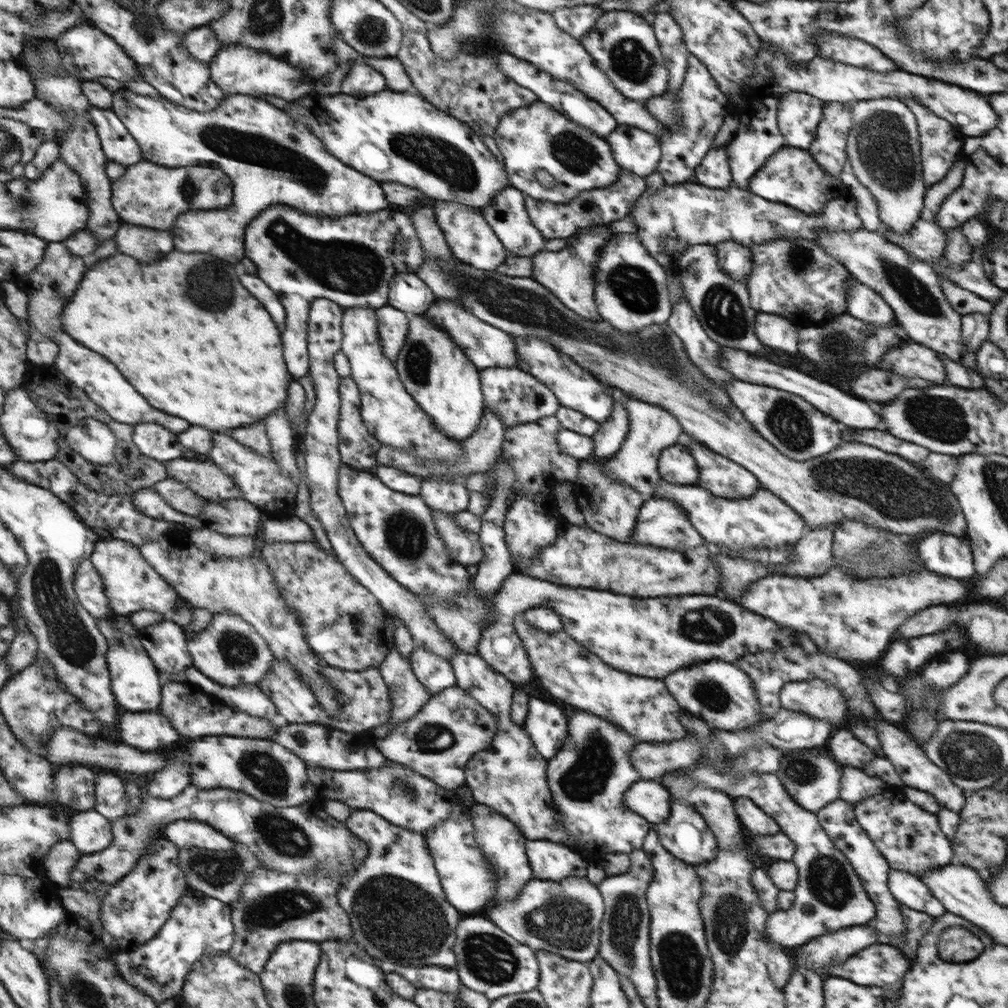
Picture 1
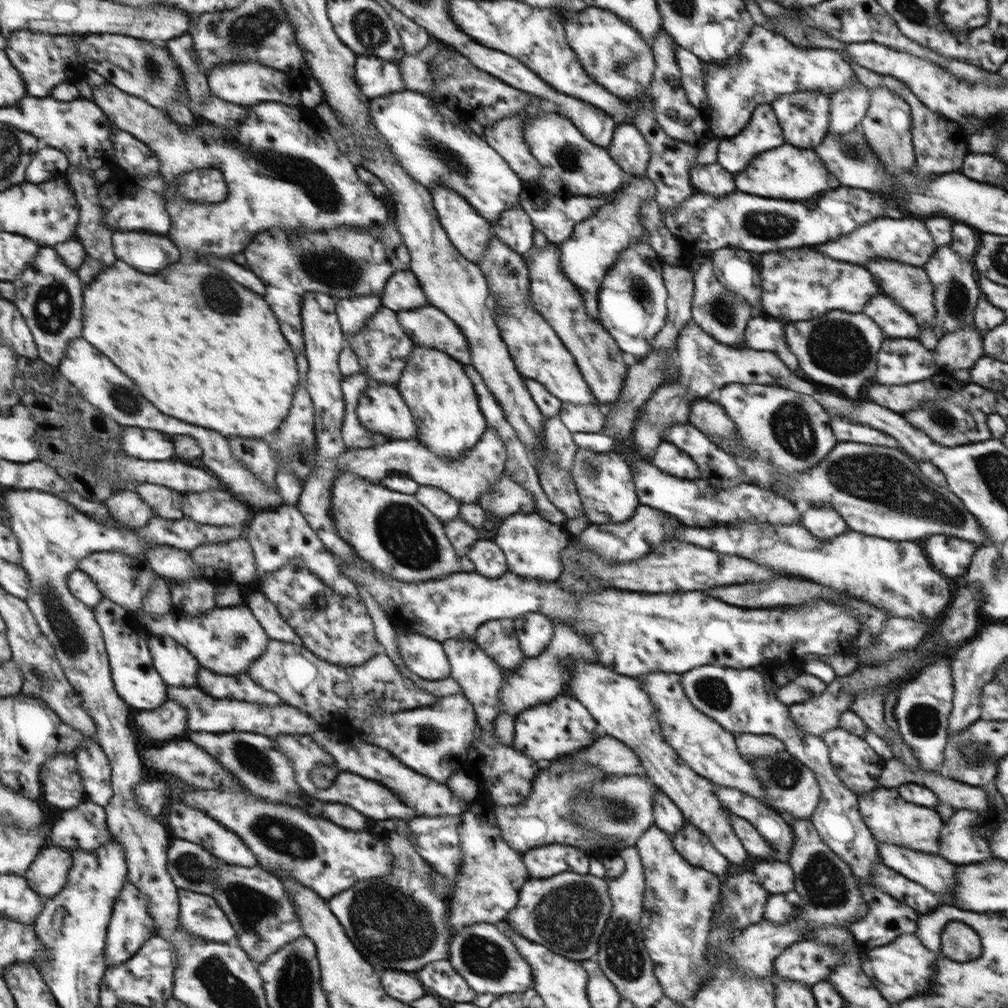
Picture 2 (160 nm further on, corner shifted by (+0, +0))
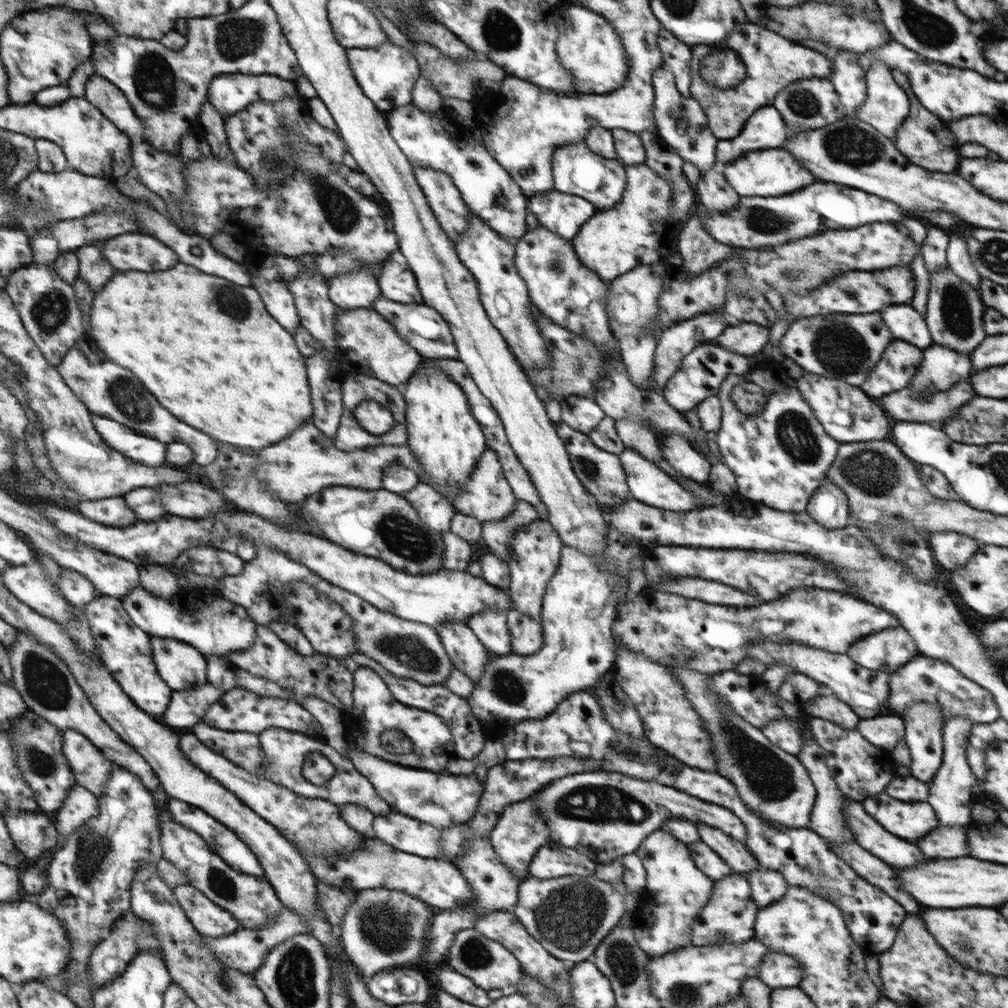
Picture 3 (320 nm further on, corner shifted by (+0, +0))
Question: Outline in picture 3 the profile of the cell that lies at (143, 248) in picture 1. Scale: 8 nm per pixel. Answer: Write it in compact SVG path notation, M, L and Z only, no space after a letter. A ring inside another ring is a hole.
M121 234L107 239L104 246L107 260L115 266L115 272L143 270L157 272L173 268L179 258L161 240L145 234Z

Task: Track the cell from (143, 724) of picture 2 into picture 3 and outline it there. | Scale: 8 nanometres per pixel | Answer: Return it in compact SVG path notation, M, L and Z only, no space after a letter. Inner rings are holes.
M208 682L207 686L199 690L174 691L174 694L171 710L162 715L163 723L167 722L170 727L175 726L175 728L191 728L199 720L203 720L213 702L223 698L225 690L219 690L218 686Z

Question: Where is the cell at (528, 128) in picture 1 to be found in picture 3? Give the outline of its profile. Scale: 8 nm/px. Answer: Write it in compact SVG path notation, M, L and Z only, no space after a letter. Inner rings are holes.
M568 142L555 148L552 154L553 189L565 194L584 198L597 210L608 210L618 204L626 189L625 166L618 160L609 160L595 154L582 142Z

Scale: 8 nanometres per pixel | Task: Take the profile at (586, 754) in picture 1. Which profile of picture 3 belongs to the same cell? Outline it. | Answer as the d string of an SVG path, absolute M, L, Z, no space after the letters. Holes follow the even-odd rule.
M530 795L525 800L506 806L498 817L496 825L490 830L489 837L495 854L498 854L503 865L521 882L529 876L527 866L530 865L538 848L550 842L550 830L536 813L534 796Z

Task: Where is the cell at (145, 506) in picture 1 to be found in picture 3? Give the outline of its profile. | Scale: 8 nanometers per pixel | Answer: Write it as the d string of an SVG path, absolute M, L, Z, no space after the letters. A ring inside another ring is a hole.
M123 496L101 500L81 501L77 507L91 521L111 527L129 527L139 522L134 510Z

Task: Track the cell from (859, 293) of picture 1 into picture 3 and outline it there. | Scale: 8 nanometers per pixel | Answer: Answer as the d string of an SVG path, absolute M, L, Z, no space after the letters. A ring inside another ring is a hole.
M891 304L879 310L884 323L895 339L907 342L920 349L926 349L933 343L925 316L908 304Z

